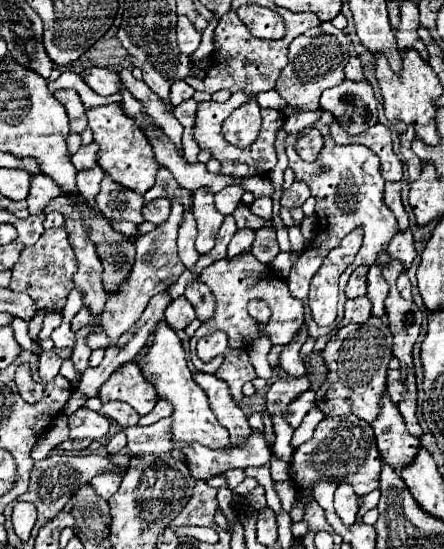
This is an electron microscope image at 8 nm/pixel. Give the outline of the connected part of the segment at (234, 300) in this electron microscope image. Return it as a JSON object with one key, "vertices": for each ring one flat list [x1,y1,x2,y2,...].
{"vertices":[[242,253,238,255,238,259,222,259,222,261,216,261,214,265,206,267,200,277,198,277,202,283,208,285,208,289,212,291,214,295,214,301,216,301,216,313,210,321,202,323,202,327,196,331,196,335,190,339,190,361,194,363,196,371,202,371,202,373,216,373,218,367,222,365,224,361,224,355,218,355,216,359,212,359,210,363,202,363,196,355,196,343,198,339,206,337,206,335,212,335,216,331,224,331,228,335,228,345,230,349,246,349,260,333,258,333,258,325,256,321,248,315,246,311,246,305,248,301,252,299,262,299,268,303,268,307,272,309,272,319,270,323,264,327,264,333,272,339,274,345,286,345,292,341,292,337,296,335,296,331,302,327,304,323,304,305,294,299,286,287,286,281,280,279,276,273,268,273,268,267,262,265,252,253]]}

